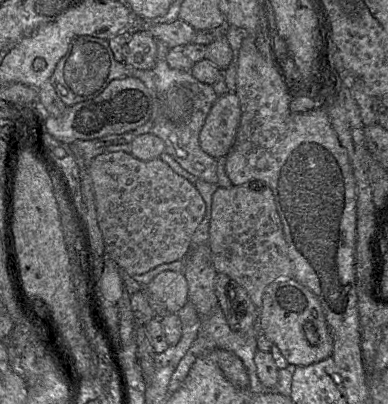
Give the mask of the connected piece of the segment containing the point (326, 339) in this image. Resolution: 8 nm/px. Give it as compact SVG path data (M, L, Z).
M294 277L279 279L266 287L262 296L261 307L258 310L257 328L259 334L264 334L267 339L278 347L290 365L304 366L316 363L331 356L333 351L333 339L318 298Z

